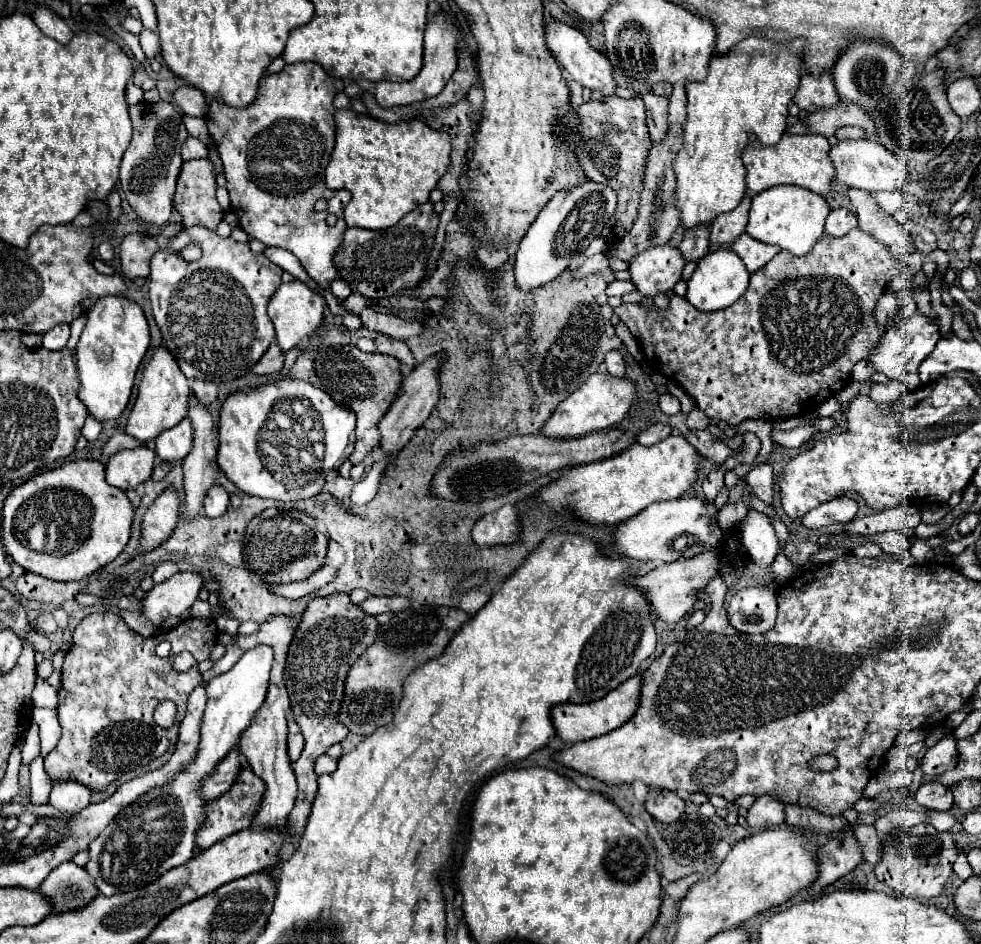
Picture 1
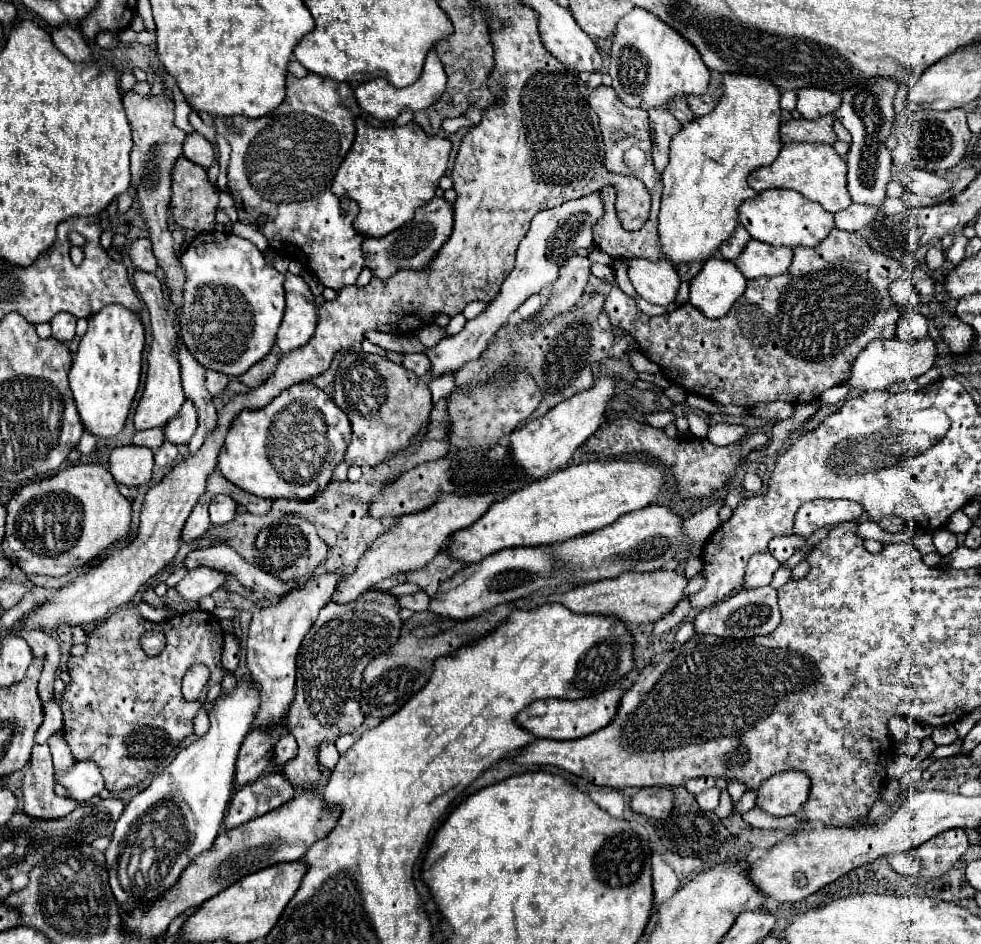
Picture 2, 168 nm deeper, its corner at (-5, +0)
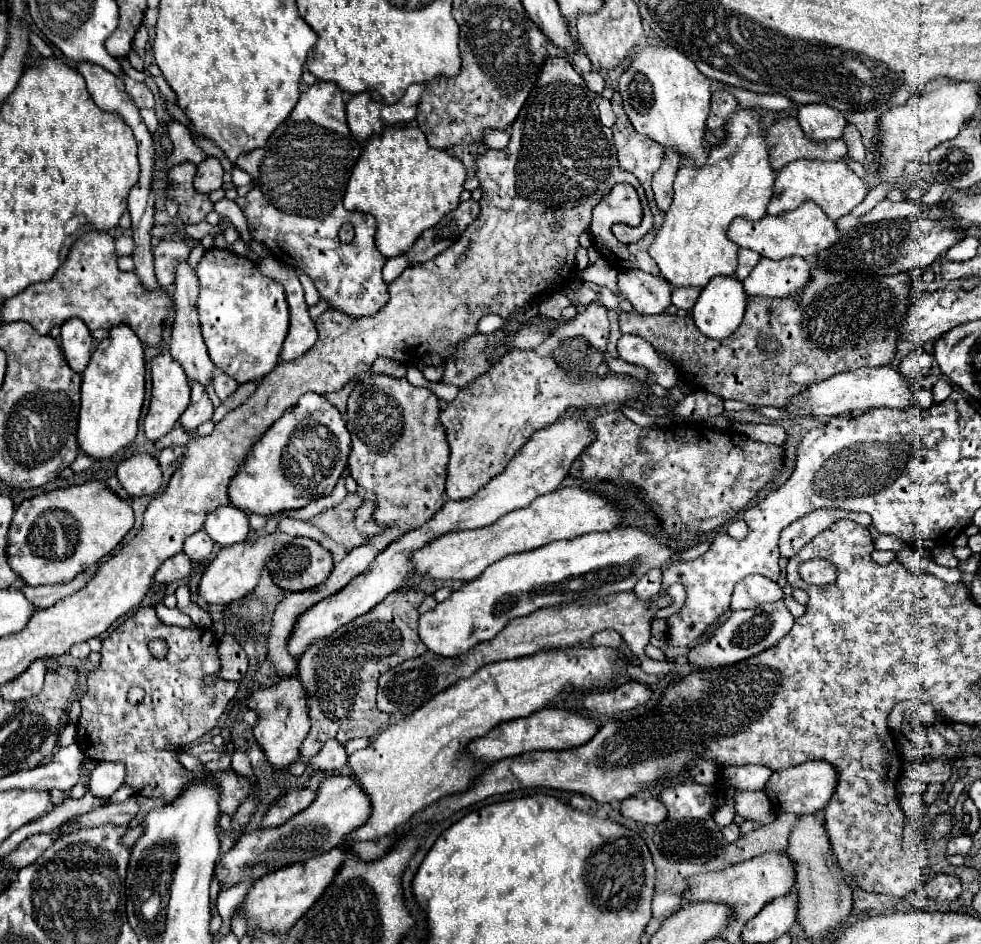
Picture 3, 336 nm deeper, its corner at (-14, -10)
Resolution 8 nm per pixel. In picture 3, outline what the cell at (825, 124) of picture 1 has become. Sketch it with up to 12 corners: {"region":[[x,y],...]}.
{"region":[[782,117],[764,133],[770,167],[796,159],[840,161],[844,139],[810,143],[796,117]]}

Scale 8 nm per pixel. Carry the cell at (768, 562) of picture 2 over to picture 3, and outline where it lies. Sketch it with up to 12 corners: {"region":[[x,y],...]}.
{"region":[[748,575],[736,583],[730,611],[778,601],[778,583]]}

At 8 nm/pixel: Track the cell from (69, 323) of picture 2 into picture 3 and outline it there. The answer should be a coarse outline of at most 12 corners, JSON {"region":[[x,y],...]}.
{"region":[[82,319],[62,325],[62,355],[82,373],[92,357],[92,335]]}

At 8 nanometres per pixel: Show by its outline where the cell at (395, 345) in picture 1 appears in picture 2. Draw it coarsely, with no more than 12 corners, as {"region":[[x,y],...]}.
{"region":[[405,353],[403,365],[417,377],[429,371],[429,359],[423,353]]}

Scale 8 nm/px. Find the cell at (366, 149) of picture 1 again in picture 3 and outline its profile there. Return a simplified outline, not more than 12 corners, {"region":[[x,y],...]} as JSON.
{"region":[[418,127],[366,141],[344,207],[406,253],[458,207],[466,167]]}

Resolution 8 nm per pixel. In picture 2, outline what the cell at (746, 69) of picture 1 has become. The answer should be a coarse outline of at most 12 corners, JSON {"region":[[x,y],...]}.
{"region":[[725,73],[671,141],[661,251],[707,261],[781,151],[781,91]]}

